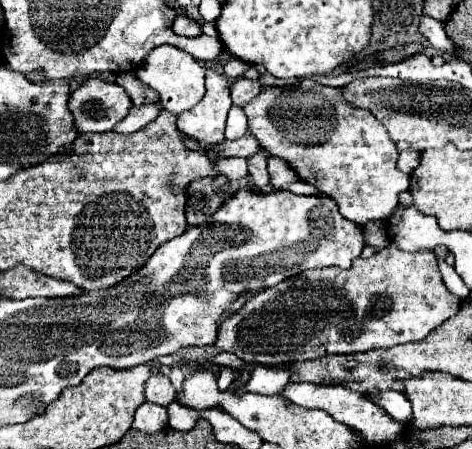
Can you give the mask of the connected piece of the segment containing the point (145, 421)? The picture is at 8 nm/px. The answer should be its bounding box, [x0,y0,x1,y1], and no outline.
[134,403,168,433]

